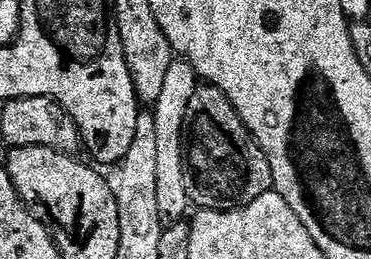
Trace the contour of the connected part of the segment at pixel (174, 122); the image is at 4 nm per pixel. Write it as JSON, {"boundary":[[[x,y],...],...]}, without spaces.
{"boundary":[[[176,59],[168,67],[160,99],[152,107],[156,123],[156,148],[158,161],[157,197],[160,215],[170,223],[183,220],[191,212],[188,187],[184,187],[184,167],[182,166],[182,142],[188,115],[188,103],[200,84],[198,72],[188,62]]]}

